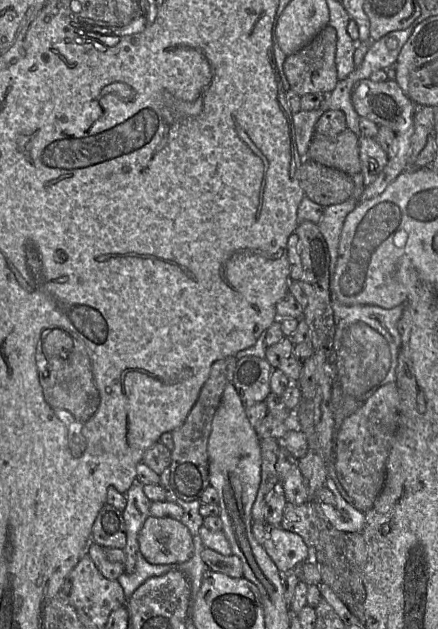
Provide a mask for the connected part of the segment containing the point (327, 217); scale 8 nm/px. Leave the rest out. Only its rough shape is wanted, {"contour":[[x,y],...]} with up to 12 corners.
{"contour":[[359,199],[325,207],[317,222],[328,247],[330,276],[345,218]]}

